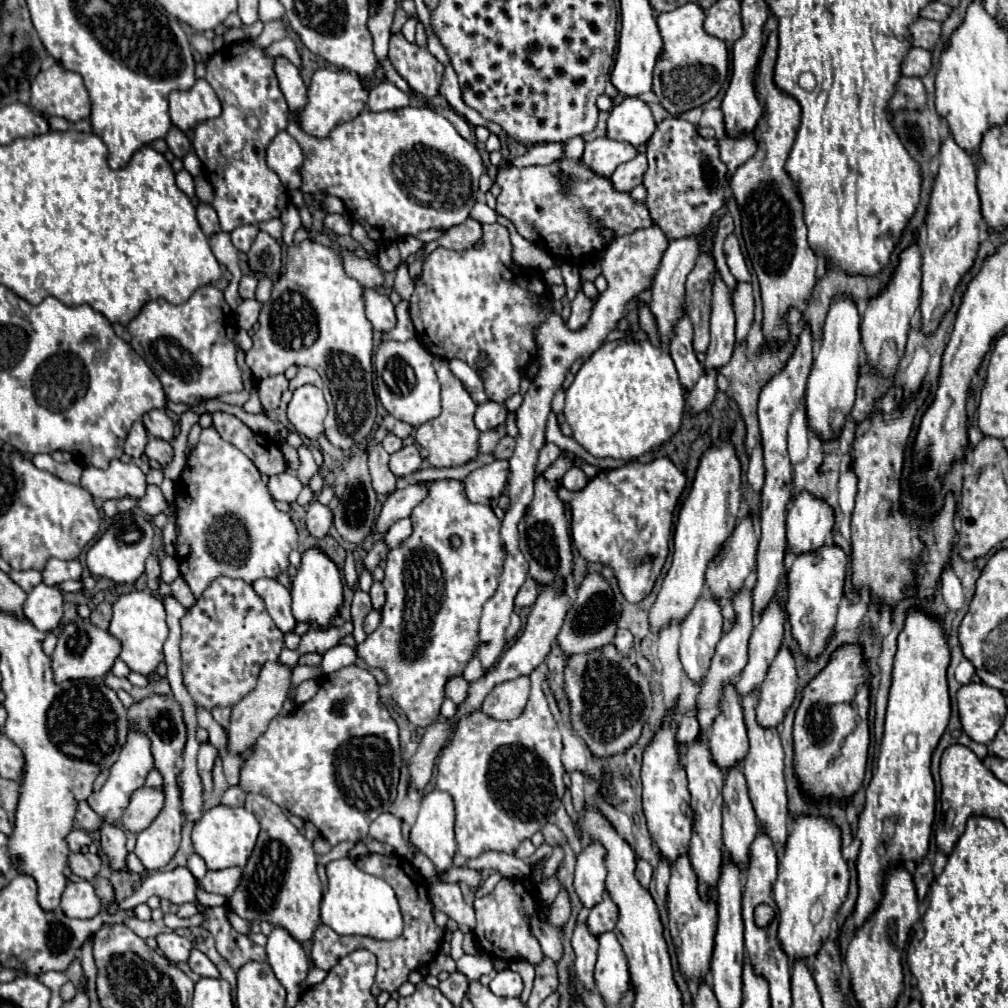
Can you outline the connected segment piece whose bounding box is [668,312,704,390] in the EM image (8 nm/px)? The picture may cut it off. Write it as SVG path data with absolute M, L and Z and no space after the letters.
M680 316L680 320L674 324L672 340L670 340L670 356L676 364L676 370L680 374L680 382L686 390L690 390L696 380L704 374L704 366L698 362L696 352L692 348L692 322L686 316Z

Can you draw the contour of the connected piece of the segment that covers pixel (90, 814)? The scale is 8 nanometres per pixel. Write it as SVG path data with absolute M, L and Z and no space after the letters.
M80 802L76 810L76 826L86 832L94 832L94 830L100 830L100 824L102 824L100 816L86 802Z

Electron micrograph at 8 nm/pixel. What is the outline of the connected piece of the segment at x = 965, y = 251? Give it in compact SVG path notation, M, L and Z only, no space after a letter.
M952 134L940 146L938 152L940 170L930 194L928 218L926 218L926 244L922 248L922 330L934 332L944 312L952 306L952 294L960 278L972 268L978 250L978 222L982 218L980 198L976 190L976 164L970 152L960 148Z

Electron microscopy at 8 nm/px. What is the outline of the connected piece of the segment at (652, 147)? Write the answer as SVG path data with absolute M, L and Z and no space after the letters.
M666 118L656 126L656 132L646 144L648 170L644 174L646 208L652 222L666 234L668 240L706 236L714 228L714 216L726 202L728 168L720 160L716 138L702 138L696 128L682 118Z

